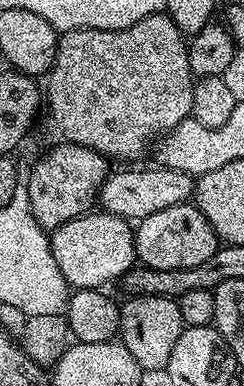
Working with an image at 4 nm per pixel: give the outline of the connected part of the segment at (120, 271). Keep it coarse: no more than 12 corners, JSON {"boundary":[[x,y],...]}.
{"boundary":[[89,211],[51,230],[73,290],[103,290],[138,261],[133,226]]}

